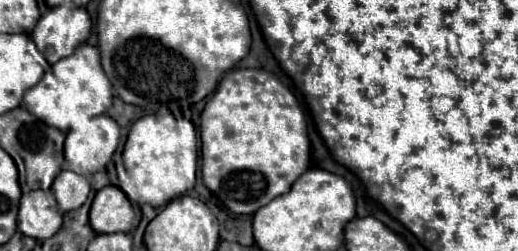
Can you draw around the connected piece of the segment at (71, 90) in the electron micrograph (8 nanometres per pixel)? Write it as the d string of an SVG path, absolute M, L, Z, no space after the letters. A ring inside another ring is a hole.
M81 44L69 58L53 64L41 82L29 88L23 96L23 106L33 116L41 118L45 124L59 128L61 132L71 130L77 122L89 120L97 114L105 114L111 108L113 92L111 82L105 78L99 62L99 50L91 44Z

